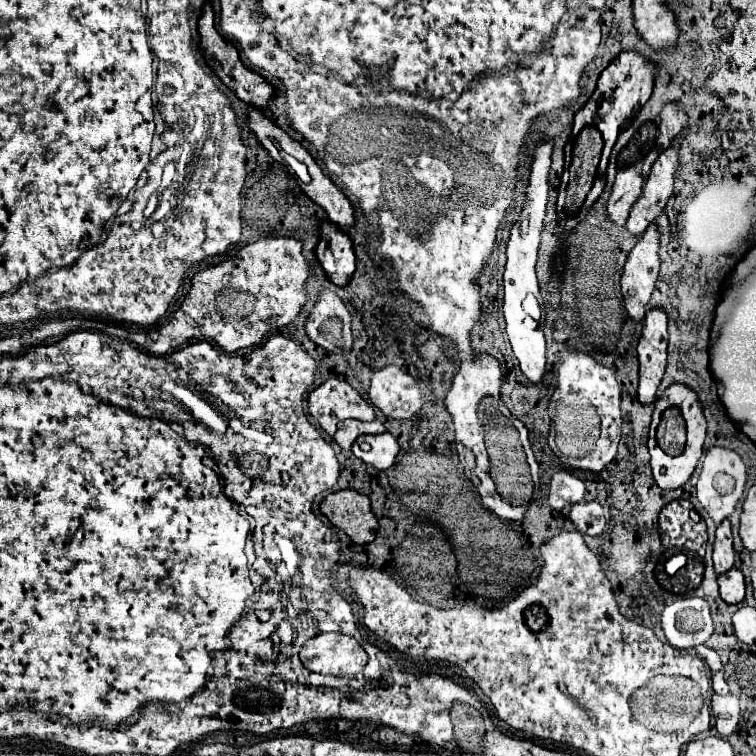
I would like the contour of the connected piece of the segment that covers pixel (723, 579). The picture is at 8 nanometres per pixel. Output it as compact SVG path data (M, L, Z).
M729 569L729 573L719 575L719 595L725 603L737 605L745 597L745 579L739 569Z

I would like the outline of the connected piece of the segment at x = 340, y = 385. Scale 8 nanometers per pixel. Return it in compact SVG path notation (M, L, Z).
M329 379L311 391L309 413L327 435L333 435L337 423L343 419L375 419L373 405L365 401L349 383L339 379Z

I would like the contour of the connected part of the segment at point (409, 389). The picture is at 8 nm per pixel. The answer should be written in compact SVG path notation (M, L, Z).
M387 365L372 374L369 401L385 417L411 419L421 409L421 391L409 373L397 365Z

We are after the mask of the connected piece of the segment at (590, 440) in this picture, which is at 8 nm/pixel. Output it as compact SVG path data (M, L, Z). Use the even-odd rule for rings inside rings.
M567 347L563 351L563 363L557 373L559 387L549 403L551 431L549 445L563 465L585 471L603 471L617 455L621 439L621 389L611 367L599 365L595 355ZM569 387L569 389L563 389Z

